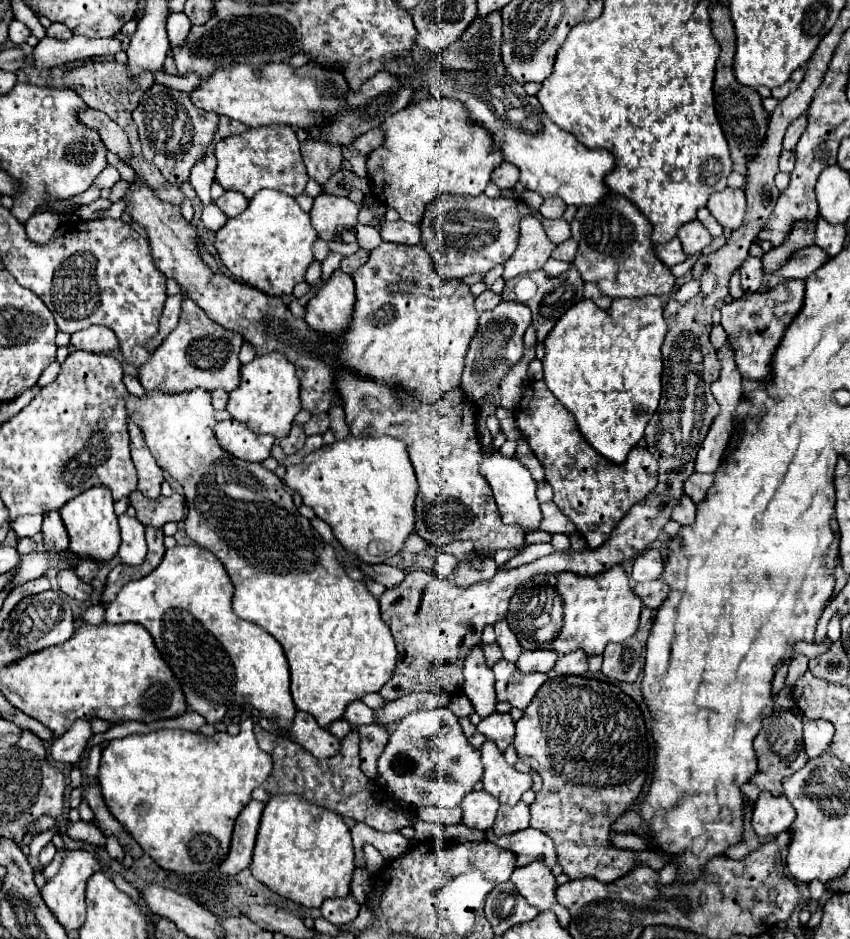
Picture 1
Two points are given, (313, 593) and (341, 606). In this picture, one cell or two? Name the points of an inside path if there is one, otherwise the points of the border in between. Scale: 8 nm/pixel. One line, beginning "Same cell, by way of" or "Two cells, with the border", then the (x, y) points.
Same cell, by way of (326, 604)

